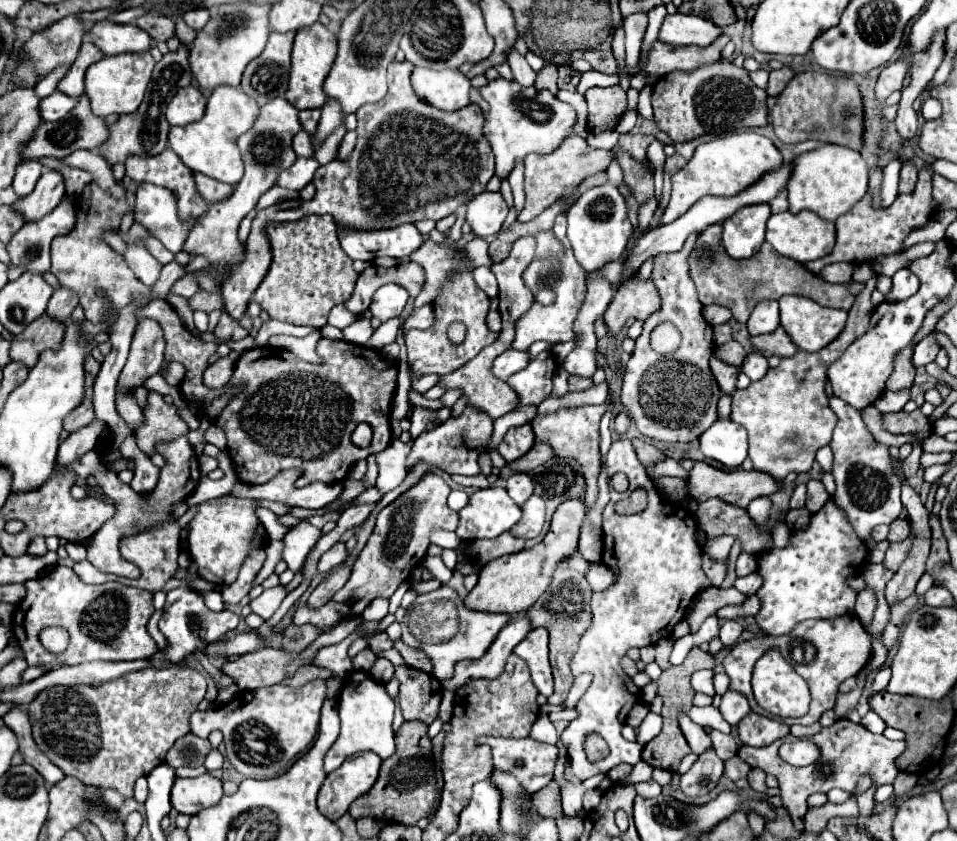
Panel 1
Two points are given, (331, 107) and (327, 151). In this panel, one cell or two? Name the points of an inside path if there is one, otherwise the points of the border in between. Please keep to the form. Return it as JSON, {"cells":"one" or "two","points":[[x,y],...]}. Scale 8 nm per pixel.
{"cells":"two","points":[[315,146],[324,141],[324,139],[328,137],[329,134],[332,134],[333,130],[336,130],[339,126],[345,125],[348,131]]}

